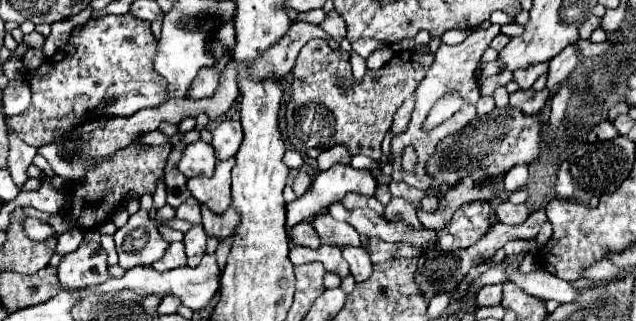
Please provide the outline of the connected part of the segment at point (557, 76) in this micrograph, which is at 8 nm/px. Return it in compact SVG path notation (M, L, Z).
M568 45L562 53L558 53L552 61L550 61L550 71L548 71L548 83L546 87L550 91L554 91L562 81L566 81L570 77L570 73L576 69L578 65L578 49L576 45Z

